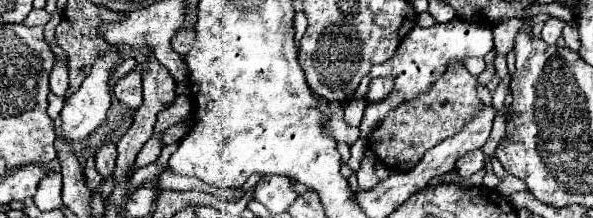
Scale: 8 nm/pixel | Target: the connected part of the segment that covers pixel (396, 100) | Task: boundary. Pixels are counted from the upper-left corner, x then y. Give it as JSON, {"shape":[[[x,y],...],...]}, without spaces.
{"shape":[[[454,18],[446,24],[434,24],[430,28],[412,28],[412,32],[404,38],[402,46],[396,50],[396,54],[386,61],[386,68],[388,68],[388,76],[396,78],[394,90],[392,94],[382,100],[382,102],[374,102],[366,106],[362,124],[360,124],[360,138],[366,140],[368,134],[382,122],[382,118],[396,108],[398,104],[412,100],[414,96],[418,96],[420,92],[426,92],[432,82],[436,82],[436,78],[440,78],[446,70],[446,66],[452,60],[464,60],[466,56],[486,56],[490,50],[494,48],[492,44],[492,30],[488,26],[480,26],[480,24],[472,24],[472,22],[464,22],[460,18]]]}

